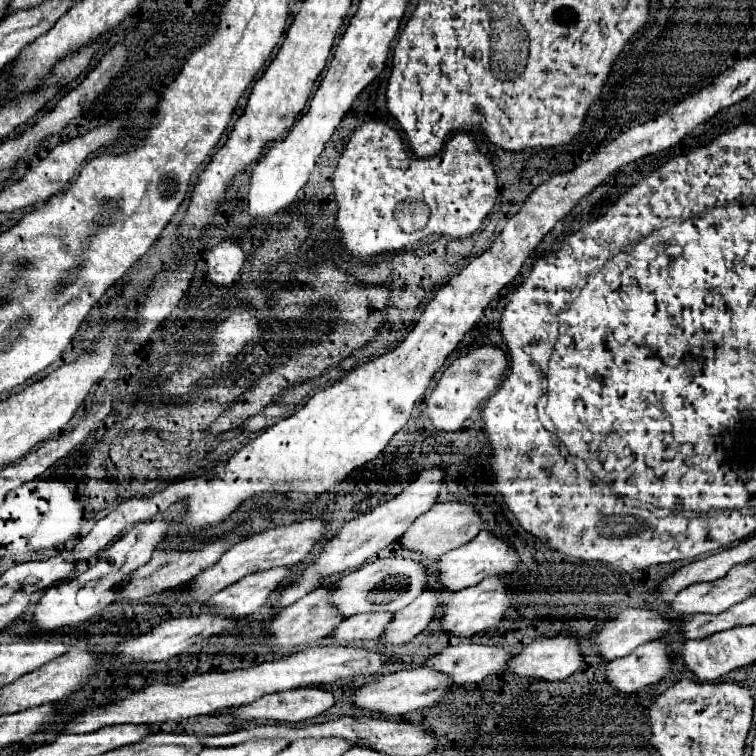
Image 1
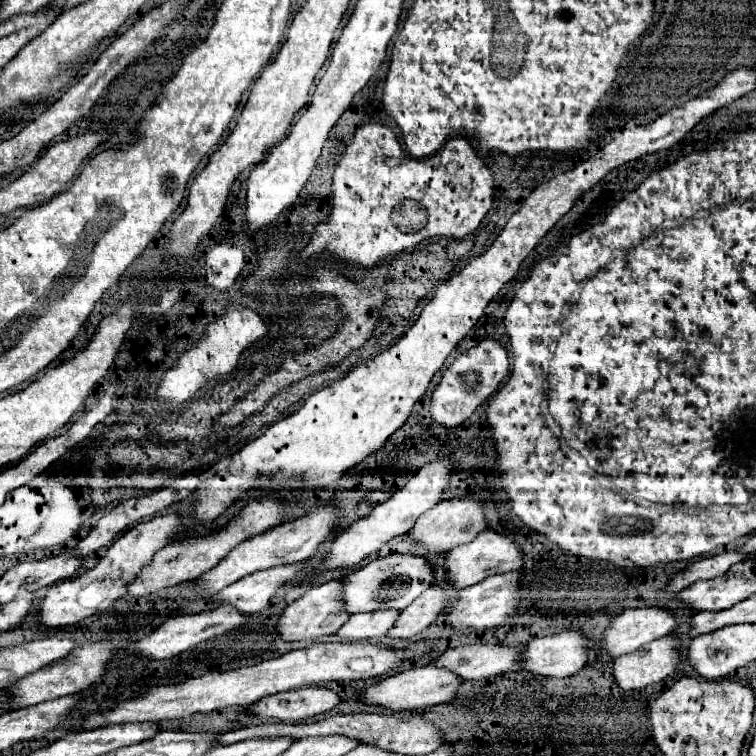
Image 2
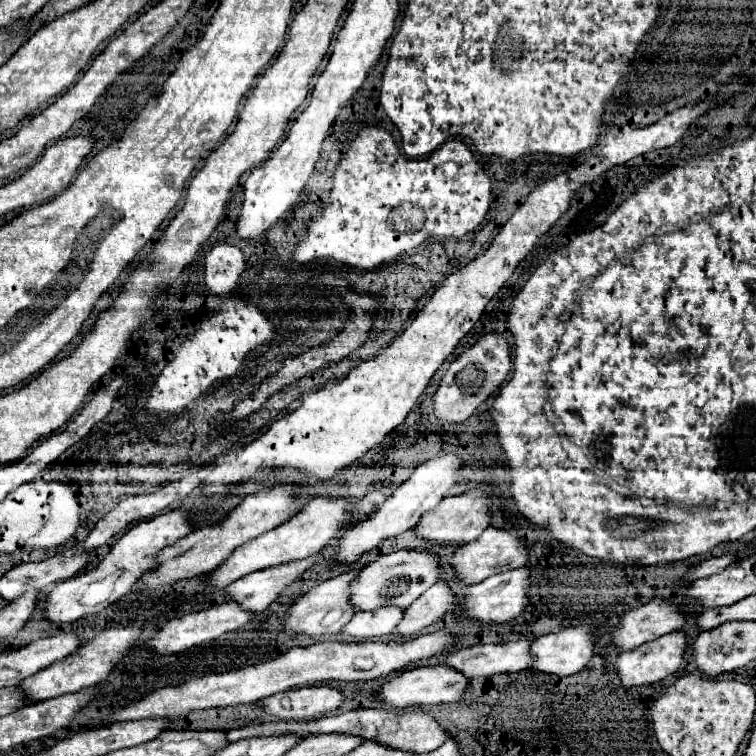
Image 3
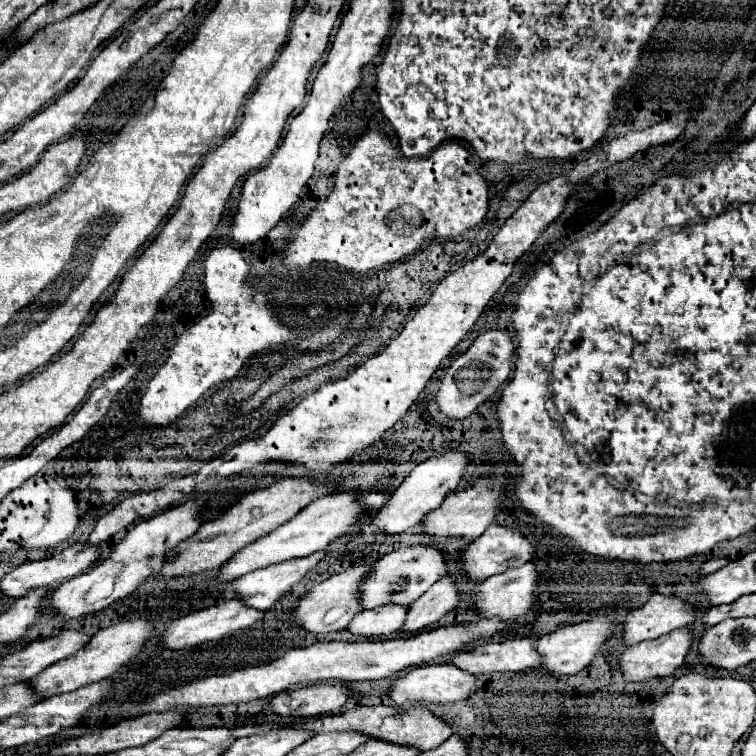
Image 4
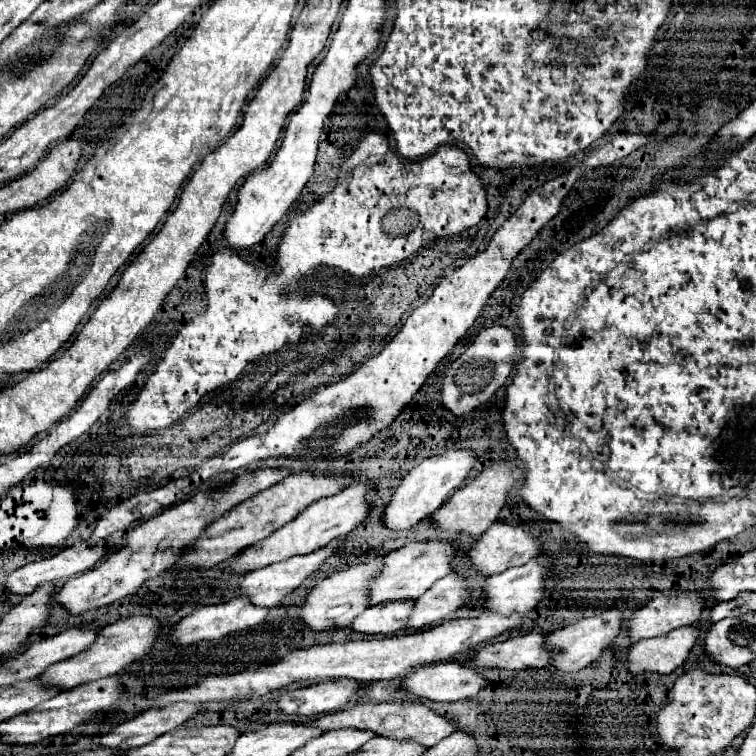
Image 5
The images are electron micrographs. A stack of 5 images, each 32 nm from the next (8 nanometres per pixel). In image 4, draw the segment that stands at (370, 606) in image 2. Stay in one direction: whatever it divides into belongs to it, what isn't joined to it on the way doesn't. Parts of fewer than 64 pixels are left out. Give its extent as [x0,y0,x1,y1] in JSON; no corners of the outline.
[358,546,446,610]

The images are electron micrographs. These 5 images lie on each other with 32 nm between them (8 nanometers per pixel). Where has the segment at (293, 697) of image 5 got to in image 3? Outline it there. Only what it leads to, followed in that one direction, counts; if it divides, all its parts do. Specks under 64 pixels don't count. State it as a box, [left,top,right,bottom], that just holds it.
[262,686,344,720]

